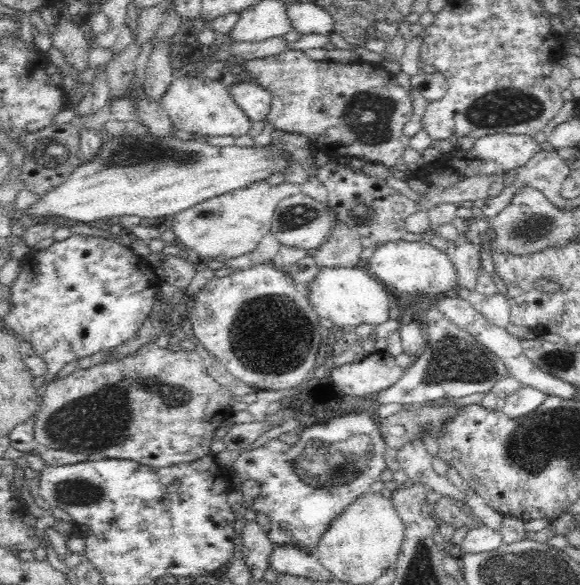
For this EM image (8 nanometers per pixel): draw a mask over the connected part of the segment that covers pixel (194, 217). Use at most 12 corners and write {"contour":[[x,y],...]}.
{"contour":[[267,181],[176,213],[181,248],[207,260],[257,249],[300,185]]}

